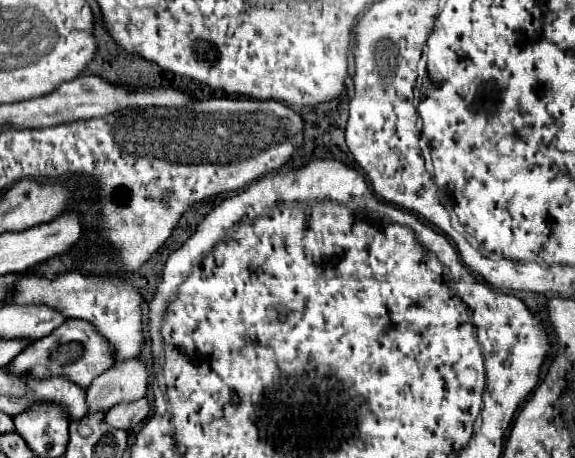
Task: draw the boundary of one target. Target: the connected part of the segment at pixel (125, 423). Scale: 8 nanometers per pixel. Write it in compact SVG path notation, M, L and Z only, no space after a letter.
M141 398L141 400L121 402L121 404L113 406L113 410L109 410L105 414L105 422L113 428L131 430L131 428L139 426L149 414L151 414L151 404L147 398Z

